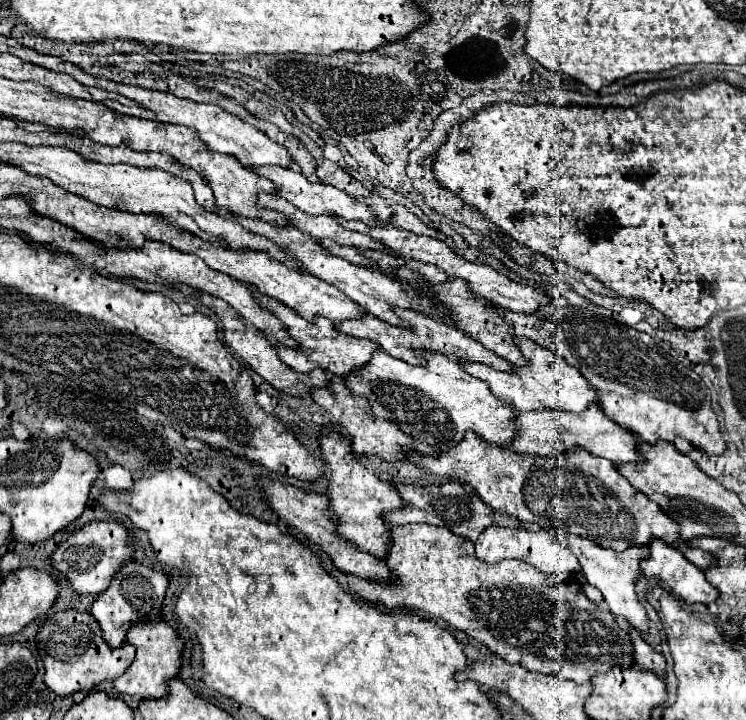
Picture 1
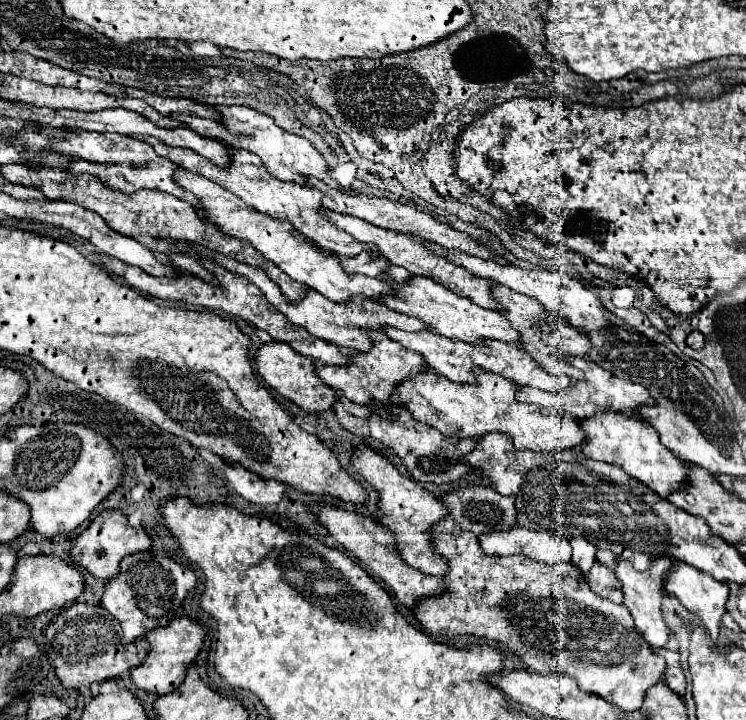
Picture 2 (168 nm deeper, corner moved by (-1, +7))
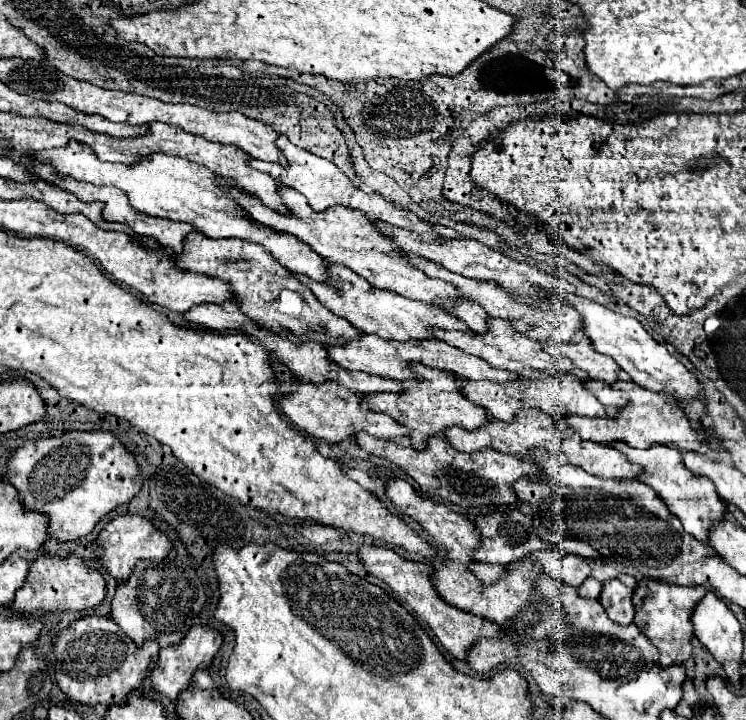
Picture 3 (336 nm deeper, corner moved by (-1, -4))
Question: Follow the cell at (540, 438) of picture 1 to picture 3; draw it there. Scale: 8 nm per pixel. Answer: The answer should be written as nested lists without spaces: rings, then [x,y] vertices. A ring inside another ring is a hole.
[[[616,443],[614,445],[620,453],[628,455],[628,459],[632,463],[638,463],[644,467],[644,473],[640,475],[638,481],[650,485],[660,497],[662,501],[668,505],[668,509],[672,511],[672,515],[676,515],[682,525],[684,525],[684,531],[690,533],[692,537],[696,537],[700,543],[704,545],[710,545],[710,529],[724,521],[726,517],[726,505],[724,501],[718,497],[716,493],[716,487],[710,479],[706,479],[704,475],[694,475],[692,471],[686,469],[684,461],[682,461],[682,455],[680,451],[676,451],[674,447],[664,447],[664,445],[656,445],[656,447],[650,447],[646,451],[640,451],[640,449],[632,449],[624,443]]]

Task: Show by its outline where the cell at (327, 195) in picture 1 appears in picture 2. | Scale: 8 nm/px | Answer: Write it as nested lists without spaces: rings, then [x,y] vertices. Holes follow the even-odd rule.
[[[320,186],[320,192],[324,194],[322,198],[322,204],[326,210],[336,210],[336,212],[344,212],[344,214],[350,214],[350,216],[356,216],[360,220],[366,220],[374,226],[380,226],[380,228],[388,228],[388,230],[396,230],[396,232],[402,232],[402,234],[408,234],[408,236],[416,236],[420,240],[430,240],[430,242],[436,242],[440,244],[442,248],[446,248],[448,252],[454,252],[454,250],[460,250],[464,254],[472,254],[472,256],[484,256],[484,258],[490,258],[494,256],[488,248],[480,246],[476,240],[468,238],[466,234],[462,232],[456,232],[452,230],[450,226],[446,224],[440,224],[438,220],[434,220],[432,216],[412,208],[412,206],[404,206],[400,202],[392,202],[388,198],[376,198],[376,196],[366,196],[366,194],[358,194],[358,192],[344,192],[344,190],[338,190],[338,188],[330,188],[330,186]]]

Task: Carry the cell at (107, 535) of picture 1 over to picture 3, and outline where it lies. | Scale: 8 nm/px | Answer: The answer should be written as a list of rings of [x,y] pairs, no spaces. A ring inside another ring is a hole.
[[[122,515],[122,517],[112,519],[106,527],[112,527],[112,537],[120,537],[120,539],[114,545],[108,545],[110,543],[108,541],[110,539],[110,533],[108,531],[102,531],[100,533],[98,539],[100,541],[106,541],[104,543],[104,555],[100,557],[100,561],[104,563],[104,567],[108,569],[108,573],[112,573],[112,577],[116,577],[120,581],[124,581],[124,579],[130,577],[130,573],[132,573],[132,569],[136,567],[138,561],[142,561],[142,559],[156,559],[156,561],[160,561],[172,549],[170,539],[162,531],[158,531],[152,525],[152,521],[144,519],[142,515]]]

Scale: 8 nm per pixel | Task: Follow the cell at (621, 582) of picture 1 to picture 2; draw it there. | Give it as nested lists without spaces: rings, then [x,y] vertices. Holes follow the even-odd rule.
[[[658,556],[658,558],[652,558],[652,564],[644,572],[634,570],[632,564],[626,562],[626,560],[616,560],[616,568],[614,568],[614,574],[616,574],[616,578],[620,578],[622,592],[624,592],[622,604],[628,606],[628,610],[630,610],[630,614],[634,618],[636,628],[642,632],[642,636],[654,648],[666,646],[668,636],[670,636],[670,630],[666,628],[666,624],[662,620],[662,614],[660,614],[660,596],[662,596],[664,572],[668,572],[670,564],[672,564],[672,560],[668,556]]]

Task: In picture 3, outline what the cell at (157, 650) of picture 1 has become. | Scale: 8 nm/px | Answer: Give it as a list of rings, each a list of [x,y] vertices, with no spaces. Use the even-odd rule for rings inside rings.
[[[208,625],[192,627],[178,647],[166,647],[166,649],[160,651],[158,667],[150,675],[152,687],[158,693],[162,693],[164,697],[168,697],[170,701],[174,701],[190,685],[192,675],[194,675],[196,669],[204,669],[204,667],[212,665],[212,659],[218,653],[220,647],[222,647],[222,635],[220,635],[220,631],[216,631],[216,629],[208,627]]]

